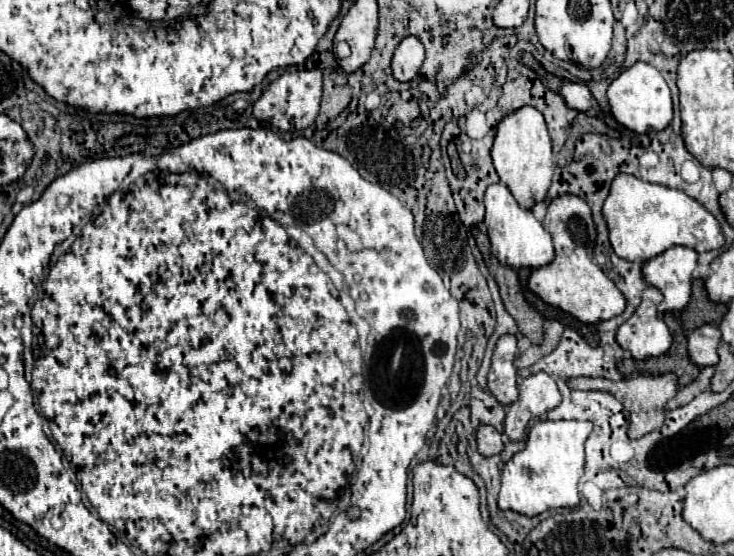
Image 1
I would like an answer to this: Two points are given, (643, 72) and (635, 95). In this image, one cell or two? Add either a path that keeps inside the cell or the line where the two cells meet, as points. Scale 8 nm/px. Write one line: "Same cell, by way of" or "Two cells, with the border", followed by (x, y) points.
Same cell, by way of (637, 84)

